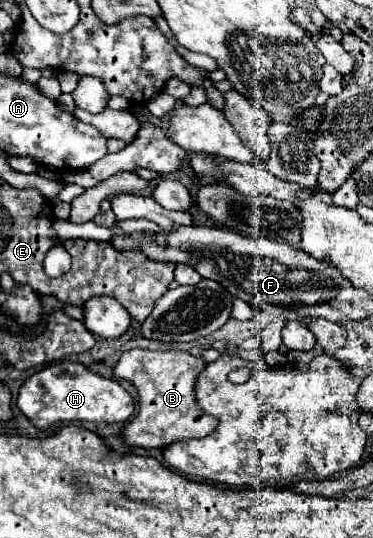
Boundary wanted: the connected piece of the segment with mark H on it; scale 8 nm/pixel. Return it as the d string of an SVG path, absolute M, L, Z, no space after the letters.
M79 362L51 364L25 380L19 390L17 408L39 428L69 424L73 420L87 422L123 422L133 414L133 398L119 386L117 380L107 380Z

